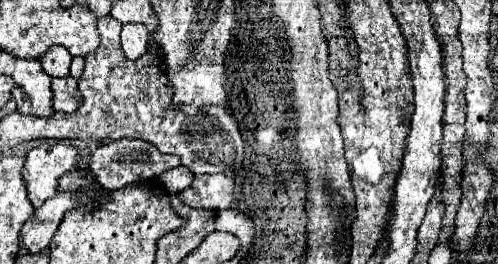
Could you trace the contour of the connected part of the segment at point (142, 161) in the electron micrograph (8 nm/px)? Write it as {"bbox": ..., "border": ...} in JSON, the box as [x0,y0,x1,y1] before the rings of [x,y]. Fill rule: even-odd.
{"bbox":[89,140,181,192],"border":[[[113,140],[109,144],[95,148],[89,156],[89,172],[105,190],[111,190],[111,192],[121,190],[137,180],[157,178],[161,172],[167,172],[177,166],[181,166],[179,156],[161,154],[153,144],[147,144],[143,140]]]}

